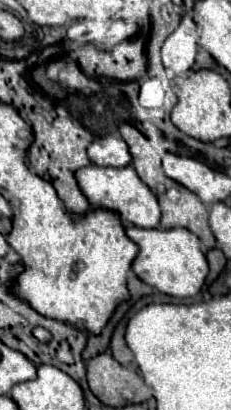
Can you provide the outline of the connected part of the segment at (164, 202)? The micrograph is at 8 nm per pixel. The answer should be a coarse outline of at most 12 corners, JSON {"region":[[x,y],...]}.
{"region":[[181,189],[179,201],[159,197],[161,227],[185,227],[207,249],[215,237],[205,205]]}

